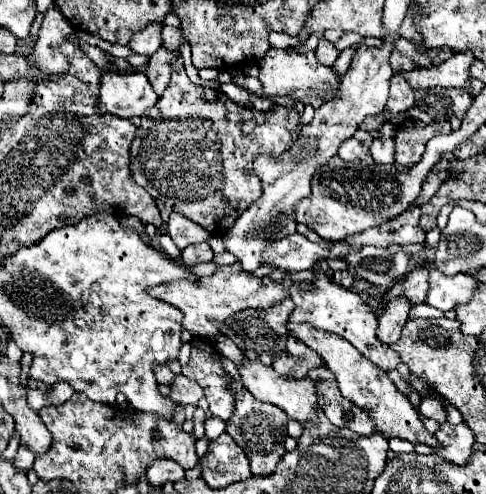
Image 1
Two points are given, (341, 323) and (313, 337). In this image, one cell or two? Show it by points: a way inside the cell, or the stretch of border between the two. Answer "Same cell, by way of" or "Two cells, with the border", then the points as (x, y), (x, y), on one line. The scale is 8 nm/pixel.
Two cells, with the border (288, 323), (308, 322), (311, 326), (340, 334), (345, 340), (354, 344), (365, 358), (368, 358), (373, 364), (386, 371)

